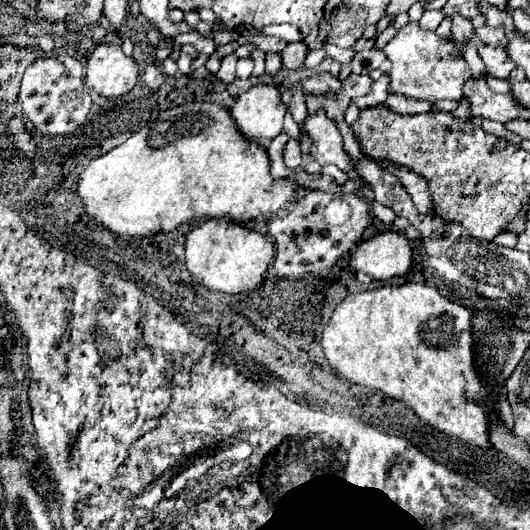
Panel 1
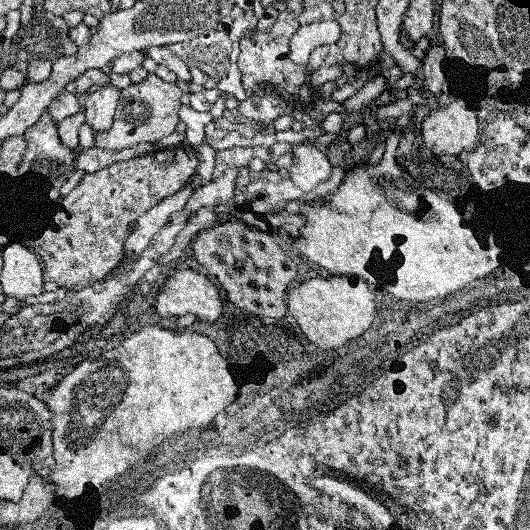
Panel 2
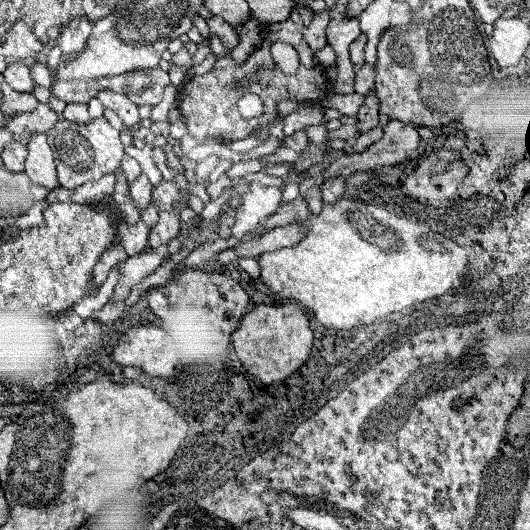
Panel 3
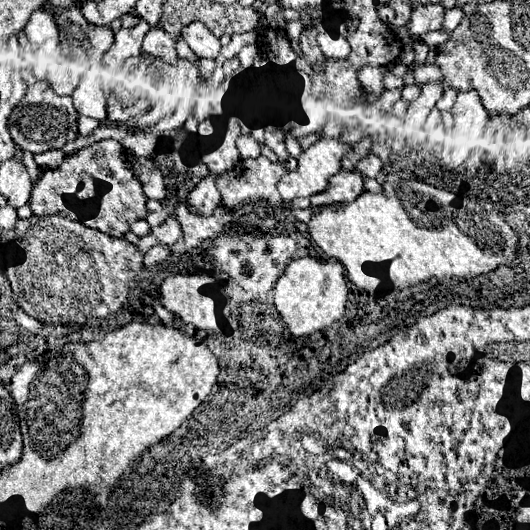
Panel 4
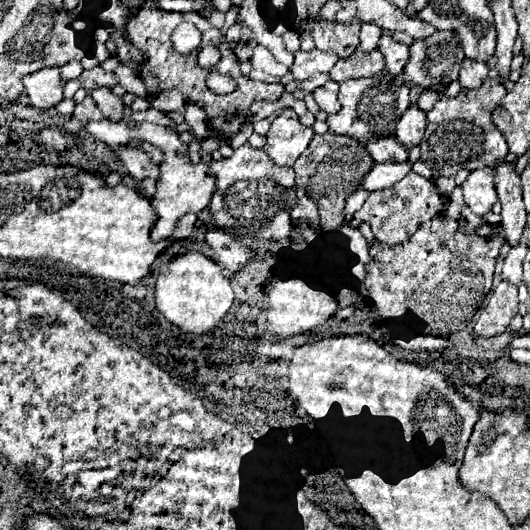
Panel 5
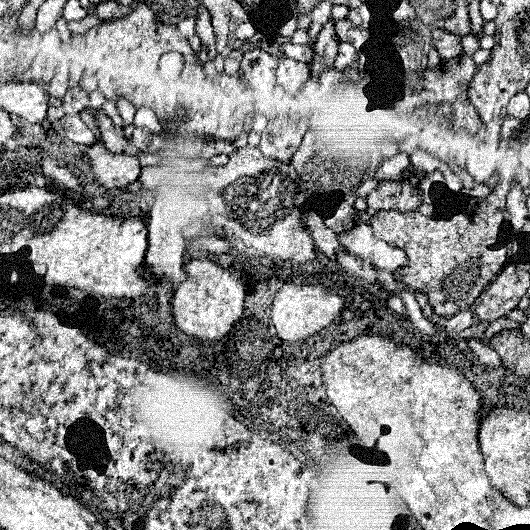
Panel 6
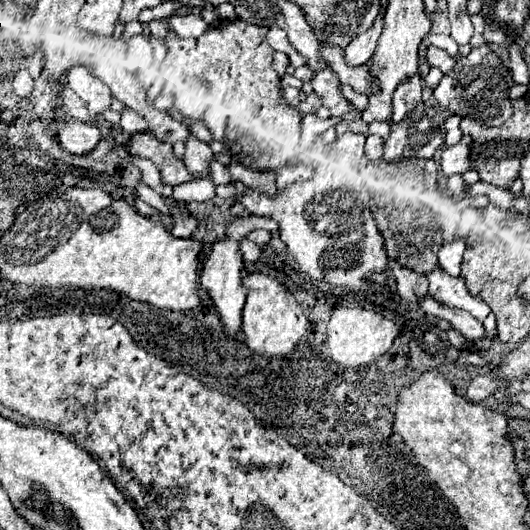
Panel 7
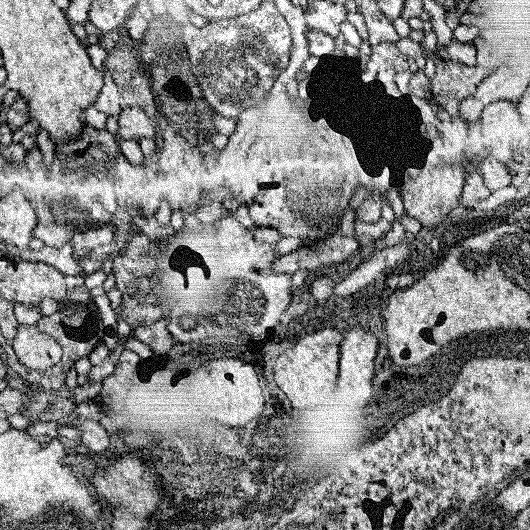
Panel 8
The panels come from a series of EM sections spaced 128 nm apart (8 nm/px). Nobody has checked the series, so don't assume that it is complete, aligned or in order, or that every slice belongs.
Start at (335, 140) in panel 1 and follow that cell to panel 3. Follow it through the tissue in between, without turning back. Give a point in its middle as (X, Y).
(146, 263)

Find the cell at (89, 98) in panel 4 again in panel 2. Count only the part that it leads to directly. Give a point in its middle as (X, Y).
(101, 102)

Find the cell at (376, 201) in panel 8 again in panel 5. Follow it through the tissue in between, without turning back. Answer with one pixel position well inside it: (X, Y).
(112, 107)

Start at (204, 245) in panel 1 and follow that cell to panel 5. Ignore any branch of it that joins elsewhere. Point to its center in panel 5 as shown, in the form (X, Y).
(193, 293)

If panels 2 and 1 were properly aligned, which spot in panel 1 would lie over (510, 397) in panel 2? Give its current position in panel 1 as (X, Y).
(49, 350)

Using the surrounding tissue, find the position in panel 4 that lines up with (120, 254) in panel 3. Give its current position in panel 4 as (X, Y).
(161, 189)

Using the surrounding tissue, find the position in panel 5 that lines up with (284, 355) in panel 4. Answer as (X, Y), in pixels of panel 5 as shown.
(217, 349)

